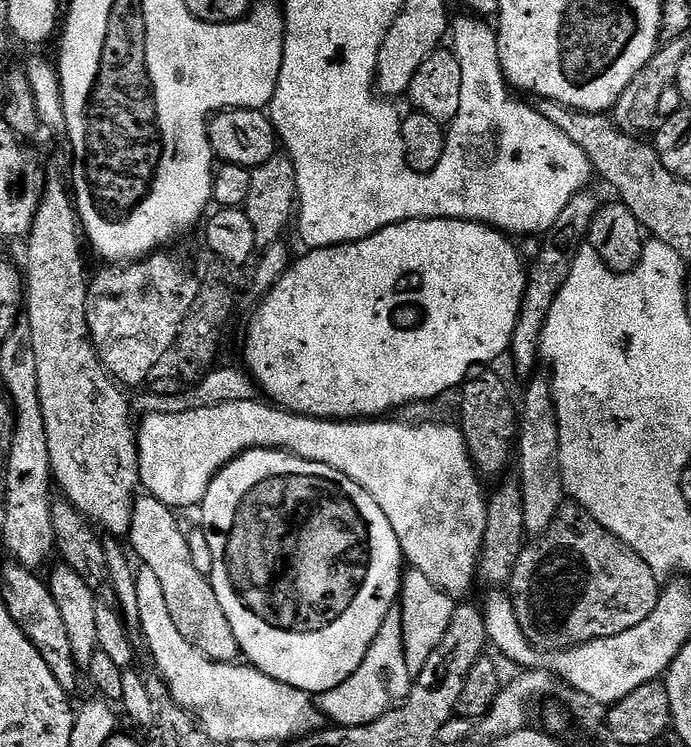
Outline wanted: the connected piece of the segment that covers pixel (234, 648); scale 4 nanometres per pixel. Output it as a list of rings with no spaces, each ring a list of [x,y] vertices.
[[[147,494],[137,495],[132,507],[132,521],[128,531],[127,543],[132,543],[131,551],[136,551],[135,559],[143,567],[154,570],[158,582],[162,585],[162,594],[166,598],[166,606],[170,609],[170,618],[174,618],[174,626],[178,626],[178,634],[186,638],[202,654],[218,664],[231,664],[241,659],[238,638],[234,638],[234,630],[230,630],[230,622],[226,622],[226,613],[218,603],[218,594],[214,594],[211,579],[202,574],[202,570],[194,566],[194,558],[190,558],[190,546],[185,529],[180,529],[176,521],[177,513],[167,508],[158,498]]]

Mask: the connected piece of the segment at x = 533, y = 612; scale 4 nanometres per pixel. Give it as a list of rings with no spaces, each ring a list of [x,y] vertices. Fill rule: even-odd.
[[[561,507],[556,521],[539,533],[533,544],[531,541],[521,550],[510,581],[510,595],[518,614],[518,626],[522,626],[522,634],[526,634],[528,641],[541,650],[571,648],[591,640],[626,634],[626,630],[634,630],[634,626],[646,622],[646,618],[654,614],[662,591],[656,572],[650,570],[650,566],[646,566],[646,562],[630,550],[630,546],[607,532],[586,509],[568,507]]]

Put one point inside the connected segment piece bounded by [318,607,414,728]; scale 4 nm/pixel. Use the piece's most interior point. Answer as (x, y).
(383, 680)

